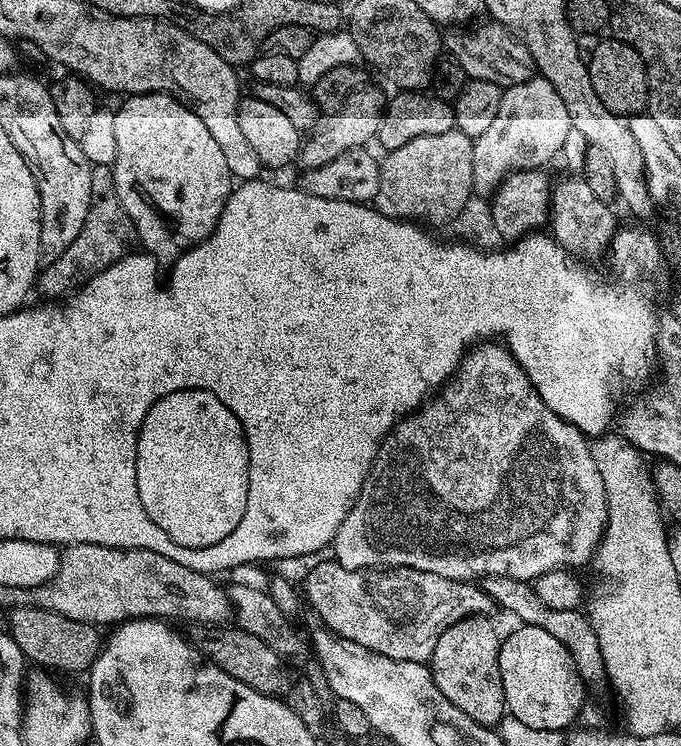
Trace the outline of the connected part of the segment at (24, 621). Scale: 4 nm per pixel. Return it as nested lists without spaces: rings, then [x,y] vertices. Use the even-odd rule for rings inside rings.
[[[16,606],[7,613],[7,635],[12,637],[25,661],[44,670],[87,673],[98,658],[102,647],[101,629],[95,624],[83,624],[57,612],[35,606]]]

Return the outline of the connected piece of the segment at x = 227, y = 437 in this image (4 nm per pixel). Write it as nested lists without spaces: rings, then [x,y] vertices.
[[[184,384],[184,388],[172,388],[172,392],[164,392],[164,396],[156,396],[156,400],[152,400],[148,408],[144,408],[144,416],[140,416],[140,421],[142,421],[141,437],[145,441],[152,440],[148,452],[147,447],[144,446],[136,450],[136,474],[140,482],[140,497],[146,514],[150,514],[156,525],[165,534],[170,534],[170,538],[178,542],[178,546],[188,548],[192,552],[220,548],[220,544],[224,544],[224,540],[228,540],[228,536],[232,536],[232,532],[236,532],[236,528],[244,524],[244,516],[248,516],[248,496],[252,496],[252,444],[248,444],[248,428],[244,428],[244,420],[240,420],[236,408],[232,408],[232,404],[228,404],[228,400],[220,396],[220,392],[212,392],[212,388],[207,388],[205,384]]]

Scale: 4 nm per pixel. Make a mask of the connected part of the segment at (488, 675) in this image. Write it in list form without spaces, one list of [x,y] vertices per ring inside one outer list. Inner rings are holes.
[[[473,615],[450,626],[450,630],[443,632],[434,646],[430,667],[438,690],[442,690],[442,694],[446,694],[446,698],[462,710],[462,714],[474,718],[474,722],[479,724],[496,726],[506,715],[500,673],[502,636],[496,633],[495,626],[488,620],[487,615]]]

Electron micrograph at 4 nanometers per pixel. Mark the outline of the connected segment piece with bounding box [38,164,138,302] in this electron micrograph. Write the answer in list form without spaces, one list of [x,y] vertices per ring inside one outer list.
[[[97,164],[92,169],[90,202],[92,205],[86,214],[86,222],[82,222],[78,238],[66,246],[62,258],[43,265],[38,273],[38,292],[40,288],[45,301],[60,302],[75,296],[85,284],[102,274],[102,270],[114,266],[114,262],[124,259],[137,247],[136,227],[118,198],[112,170],[107,164]]]

